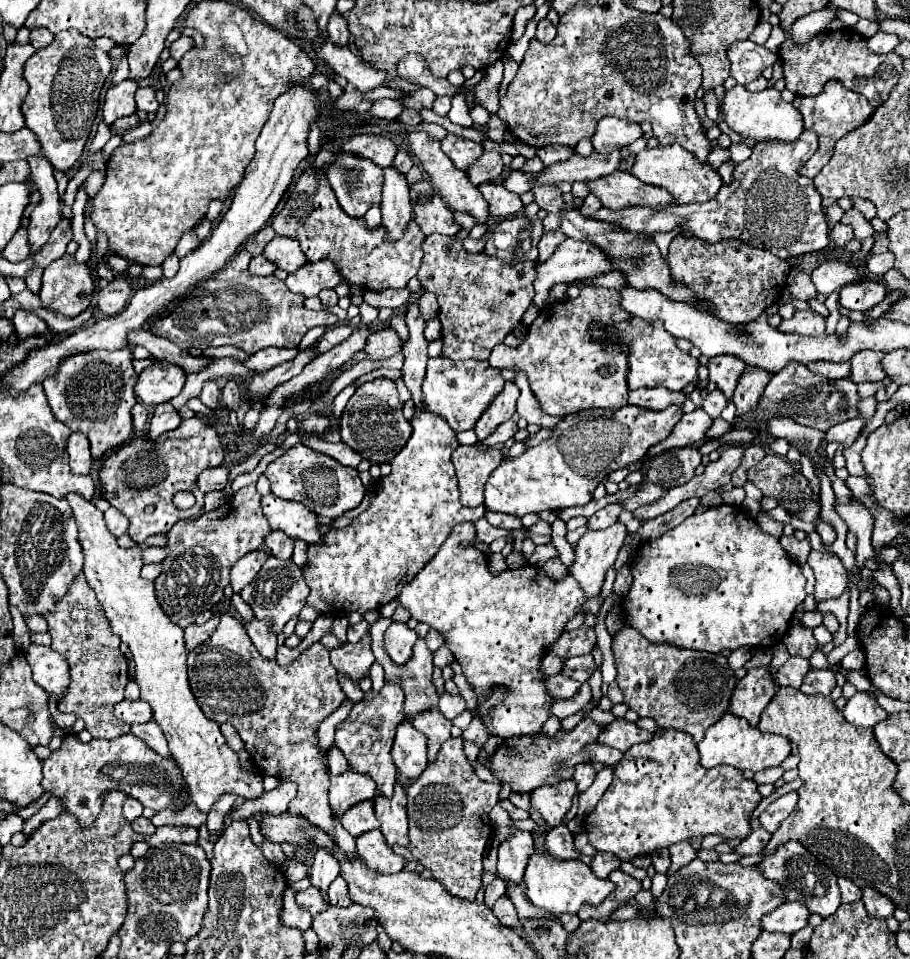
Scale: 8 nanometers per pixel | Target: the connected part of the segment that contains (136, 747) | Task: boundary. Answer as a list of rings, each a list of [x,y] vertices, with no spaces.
[[[66,733],[62,737],[60,749],[52,751],[52,755],[42,761],[42,765],[44,791],[58,797],[64,807],[62,813],[74,815],[80,827],[90,827],[94,823],[96,815],[100,813],[102,795],[106,791],[124,791],[126,795],[138,799],[144,807],[160,811],[170,807],[172,801],[176,801],[176,795],[184,789],[184,781],[174,759],[160,757],[132,733],[116,739],[92,739],[90,743],[82,743],[78,735]]]

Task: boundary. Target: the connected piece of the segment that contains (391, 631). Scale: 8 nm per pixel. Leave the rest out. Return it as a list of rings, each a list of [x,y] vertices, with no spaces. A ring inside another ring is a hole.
[[[392,623],[384,633],[384,647],[396,665],[404,665],[412,657],[412,647],[416,643],[416,631],[408,629],[404,623]]]

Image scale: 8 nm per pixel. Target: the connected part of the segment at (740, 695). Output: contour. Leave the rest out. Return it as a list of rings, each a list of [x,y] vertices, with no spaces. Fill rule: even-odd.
[[[768,667],[750,669],[738,681],[728,711],[738,715],[738,717],[748,719],[750,725],[758,725],[760,715],[774,693],[776,693],[776,687],[772,683],[770,669]]]

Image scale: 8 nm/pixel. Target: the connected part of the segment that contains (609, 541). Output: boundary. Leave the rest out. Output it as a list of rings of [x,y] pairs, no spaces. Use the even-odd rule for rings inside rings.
[[[614,523],[608,529],[588,531],[576,543],[574,563],[568,567],[568,575],[578,581],[586,599],[600,595],[606,571],[614,565],[626,533],[628,531],[622,523]]]

